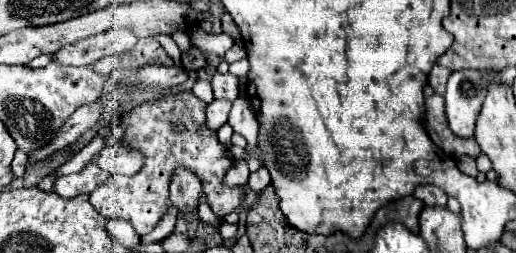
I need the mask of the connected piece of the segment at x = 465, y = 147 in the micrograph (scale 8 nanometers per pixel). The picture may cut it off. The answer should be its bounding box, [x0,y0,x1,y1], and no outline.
[426,94,480,158]

